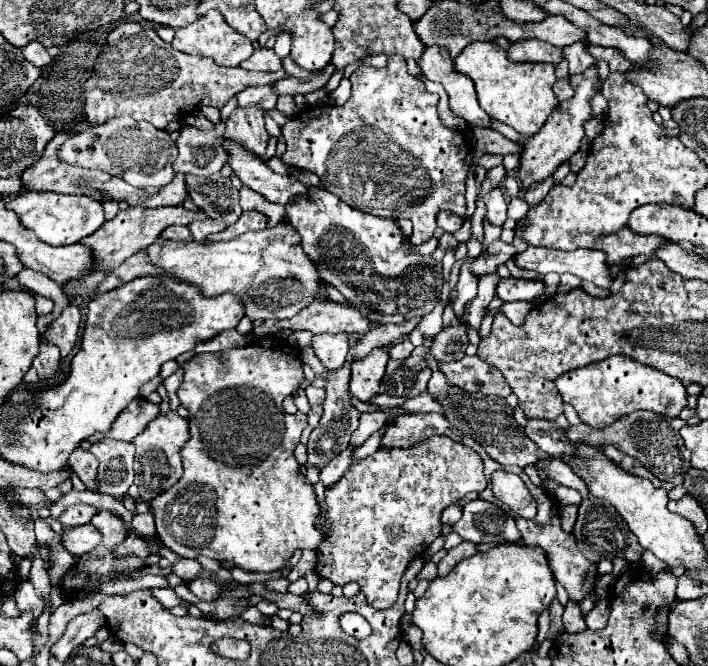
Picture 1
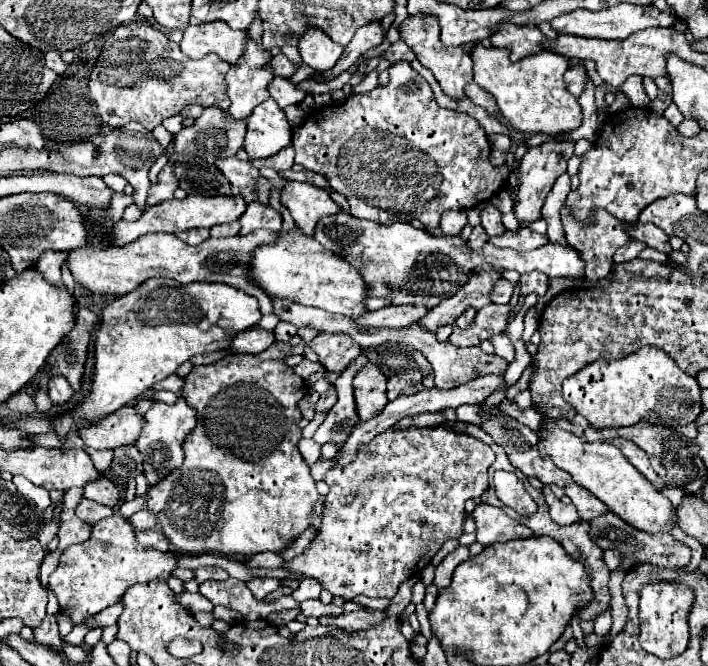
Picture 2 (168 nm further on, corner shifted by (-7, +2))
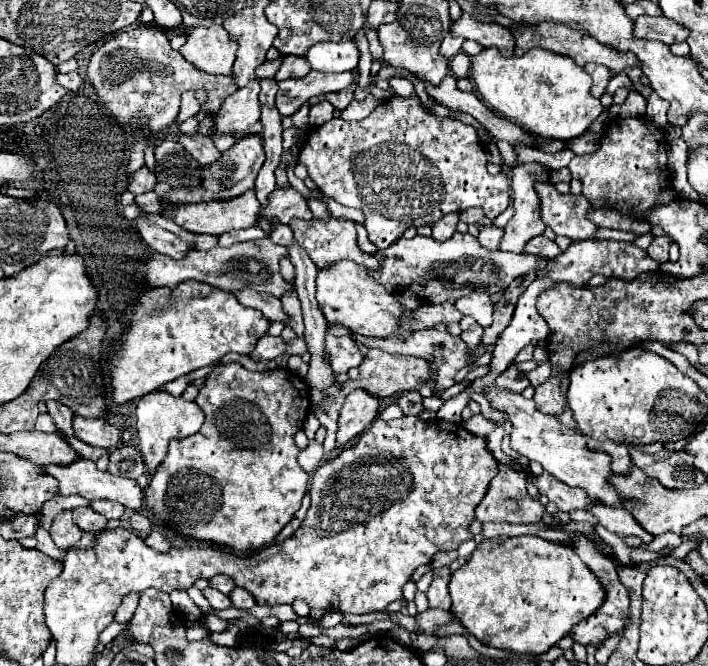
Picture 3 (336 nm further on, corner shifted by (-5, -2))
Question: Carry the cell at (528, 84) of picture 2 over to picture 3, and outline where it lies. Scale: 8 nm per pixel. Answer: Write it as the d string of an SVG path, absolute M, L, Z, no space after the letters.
M494 47L484 49L482 53L472 57L472 81L494 113L516 121L516 125L542 139L574 139L582 135L590 127L590 123L604 111L600 101L590 95L590 75L584 73L584 69L578 67L574 61L570 61L570 57L550 53L546 49L530 49L526 55L514 55L510 59L502 57Z

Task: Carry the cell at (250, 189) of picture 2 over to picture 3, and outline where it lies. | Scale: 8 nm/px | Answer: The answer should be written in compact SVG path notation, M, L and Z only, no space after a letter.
M196 133L196 135L178 135L178 141L180 141L180 143L184 145L184 149L186 149L200 165L204 165L204 167L216 163L218 157L222 155L222 153L214 147L214 143L212 143L208 137L200 135L200 133Z

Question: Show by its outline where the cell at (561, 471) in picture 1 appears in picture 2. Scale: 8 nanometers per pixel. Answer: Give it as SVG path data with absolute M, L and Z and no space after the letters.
M576 483L568 485L566 495L572 499L572 503L576 505L576 509L578 509L578 513L580 513L580 517L582 517L584 521L590 521L590 519L594 519L594 517L604 515L604 513L610 511L610 509L608 509L600 499L596 499L588 489L584 489L584 487L576 485Z

